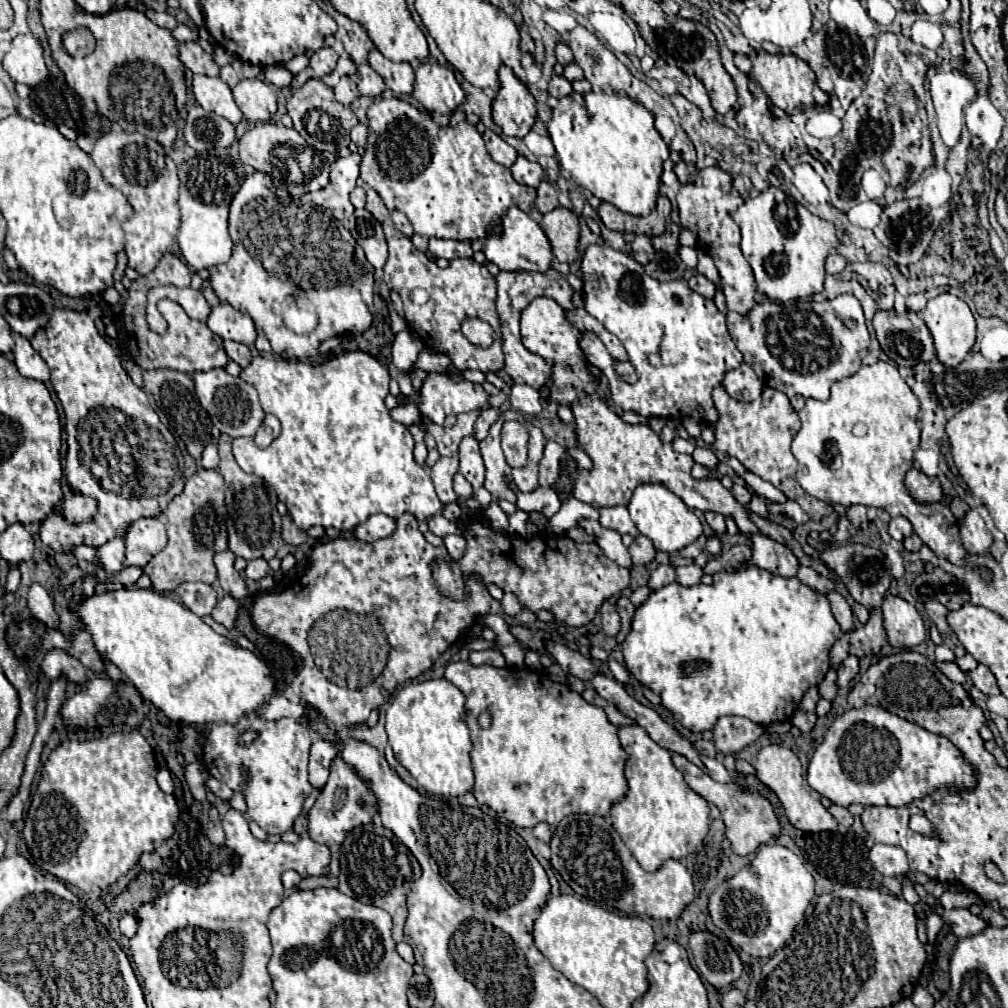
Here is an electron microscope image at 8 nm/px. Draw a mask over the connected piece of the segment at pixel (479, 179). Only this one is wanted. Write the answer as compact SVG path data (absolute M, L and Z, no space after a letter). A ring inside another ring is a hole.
M399 98L375 102L367 110L367 118L369 118L369 144L361 162L361 178L373 190L377 190L377 194L383 198L389 210L403 212L411 220L413 230L417 234L427 238L435 236L463 242L479 240L495 230L497 220L511 206L517 206L527 214L533 210L537 190L521 186L511 176L509 168L493 162L485 150L483 136L469 122L459 122L455 128L437 126L427 112L417 110L415 106Z

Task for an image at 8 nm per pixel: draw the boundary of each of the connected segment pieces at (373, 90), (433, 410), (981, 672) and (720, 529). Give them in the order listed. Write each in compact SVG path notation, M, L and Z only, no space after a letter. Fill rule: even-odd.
M363 64L357 66L357 88L361 96L377 98L385 90L385 82L381 82L381 76L369 64Z
M429 374L421 388L419 410L429 420L443 424L445 416L481 410L487 402L489 394L481 384L453 382L443 374Z
M979 664L973 672L969 672L969 678L973 680L975 688L979 688L983 694L991 696L991 694L999 694L999 688L997 688L997 680L995 676L991 674L991 670L983 664Z
M705 512L707 524L713 528L715 534L723 534L725 532L725 516L717 514L717 512Z

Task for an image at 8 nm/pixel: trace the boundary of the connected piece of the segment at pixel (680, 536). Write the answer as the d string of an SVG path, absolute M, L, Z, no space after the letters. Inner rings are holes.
M661 484L637 486L627 508L629 508L631 520L635 522L637 530L643 536L647 536L657 550L663 550L669 554L679 552L681 548L693 544L703 534L703 526L701 526L699 518L685 506L685 502L681 498L673 496L671 490L663 490Z

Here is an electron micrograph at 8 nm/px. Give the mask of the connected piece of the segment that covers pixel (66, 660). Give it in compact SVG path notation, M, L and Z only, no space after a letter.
M49 650L41 662L41 670L43 674L67 674L69 680L77 684L83 684L87 680L87 670L83 664L63 650Z

